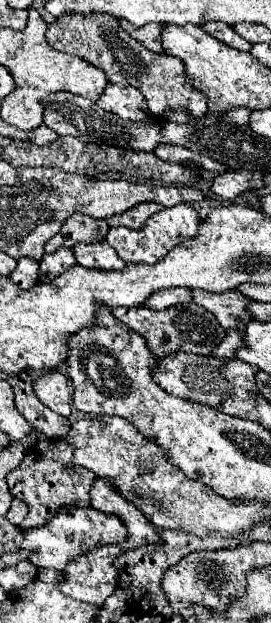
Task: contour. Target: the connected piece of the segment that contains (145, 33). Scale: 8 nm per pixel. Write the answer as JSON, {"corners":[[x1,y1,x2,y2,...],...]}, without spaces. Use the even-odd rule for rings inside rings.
{"corners":[[122,19,120,25,122,25,122,29,124,29,126,33,130,33,130,37,138,39,140,43,144,43,150,51,156,51,156,53,162,51,162,41,160,41,160,37,162,37,164,25,152,23,152,25,144,25,144,27,134,27,134,25,128,23,126,19]]}

